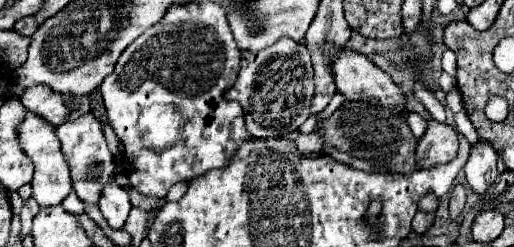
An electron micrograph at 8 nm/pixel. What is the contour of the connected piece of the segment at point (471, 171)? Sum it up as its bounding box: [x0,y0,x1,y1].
[465,142,497,194]

